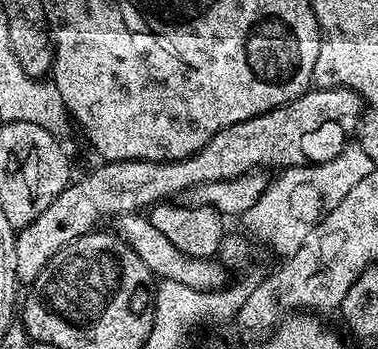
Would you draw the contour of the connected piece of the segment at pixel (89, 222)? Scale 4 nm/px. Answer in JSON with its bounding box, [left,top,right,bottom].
[16,87,362,285]

